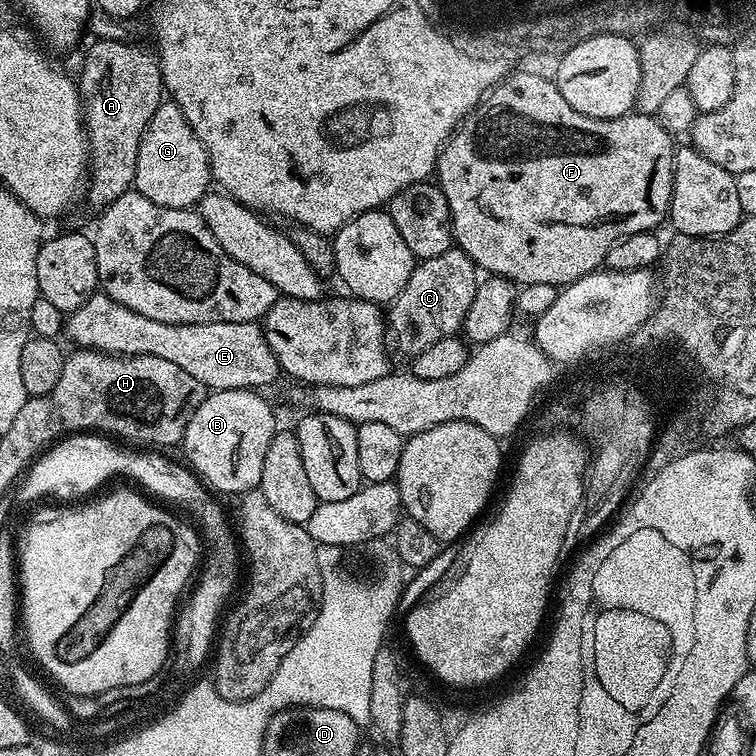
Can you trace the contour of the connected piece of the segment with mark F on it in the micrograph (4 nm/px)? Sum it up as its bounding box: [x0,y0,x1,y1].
[435,71,674,286]

